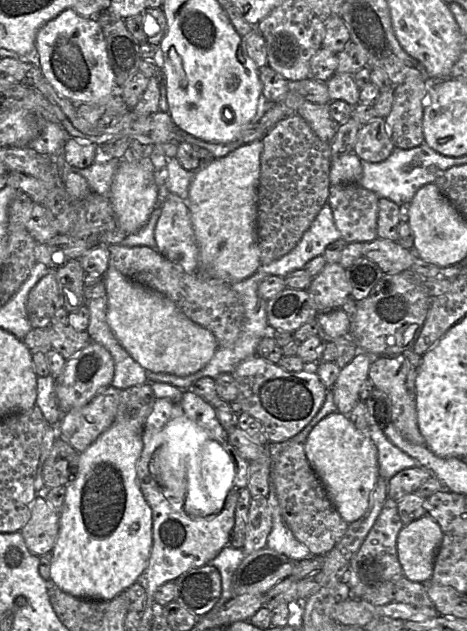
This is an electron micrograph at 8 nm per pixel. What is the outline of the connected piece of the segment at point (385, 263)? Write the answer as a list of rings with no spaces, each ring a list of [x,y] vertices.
[[[377,238],[364,243],[363,256],[377,263],[385,274],[397,274],[411,269],[417,255],[398,242]]]

